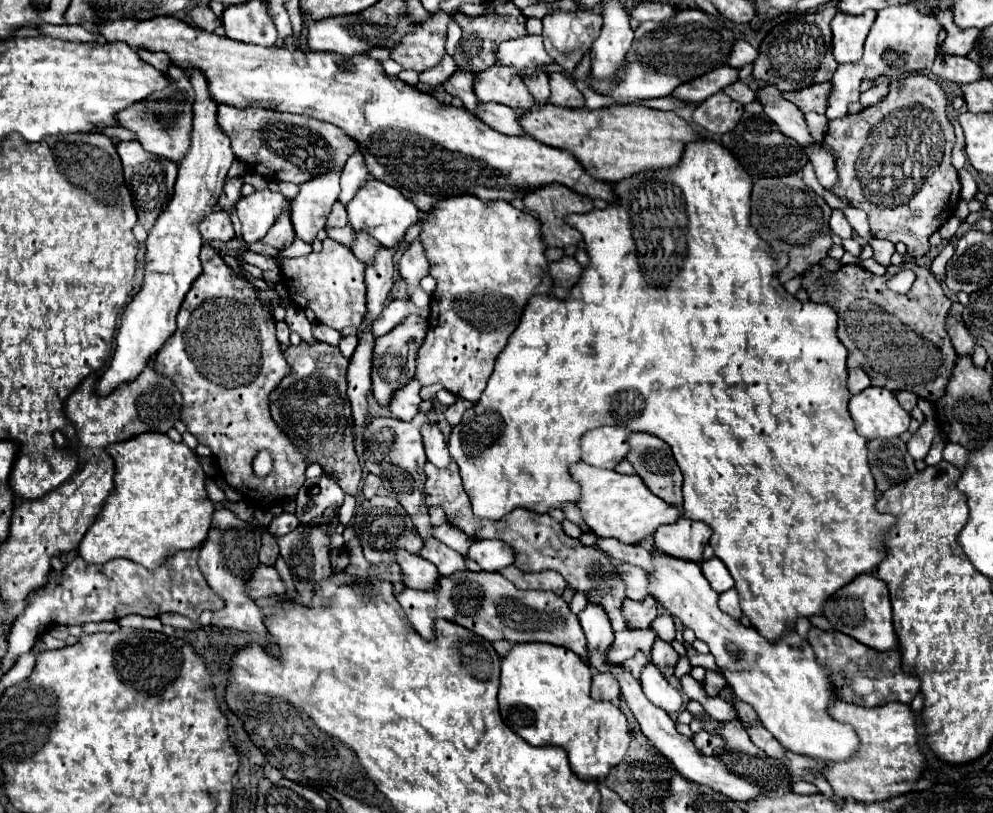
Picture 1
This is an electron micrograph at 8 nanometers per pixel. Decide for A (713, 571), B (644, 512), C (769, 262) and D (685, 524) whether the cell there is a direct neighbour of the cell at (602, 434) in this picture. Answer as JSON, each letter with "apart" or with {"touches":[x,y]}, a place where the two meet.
{"A":"apart","B":{"touches":[595,466]},"C":{"touches":[599,427]},"D":"apart"}

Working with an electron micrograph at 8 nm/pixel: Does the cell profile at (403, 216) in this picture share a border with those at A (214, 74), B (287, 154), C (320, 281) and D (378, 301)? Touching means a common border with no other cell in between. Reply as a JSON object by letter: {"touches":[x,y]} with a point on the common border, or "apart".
{"A":{"touches":[399,192]},"B":"apart","C":"apart","D":{"touches":[387,246]}}

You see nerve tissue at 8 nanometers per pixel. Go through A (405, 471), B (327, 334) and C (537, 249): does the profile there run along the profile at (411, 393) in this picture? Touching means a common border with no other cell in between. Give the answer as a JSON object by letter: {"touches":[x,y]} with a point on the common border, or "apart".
{"A":{"touches":[405,420]},"B":"apart","C":{"touches":[418,380]}}

